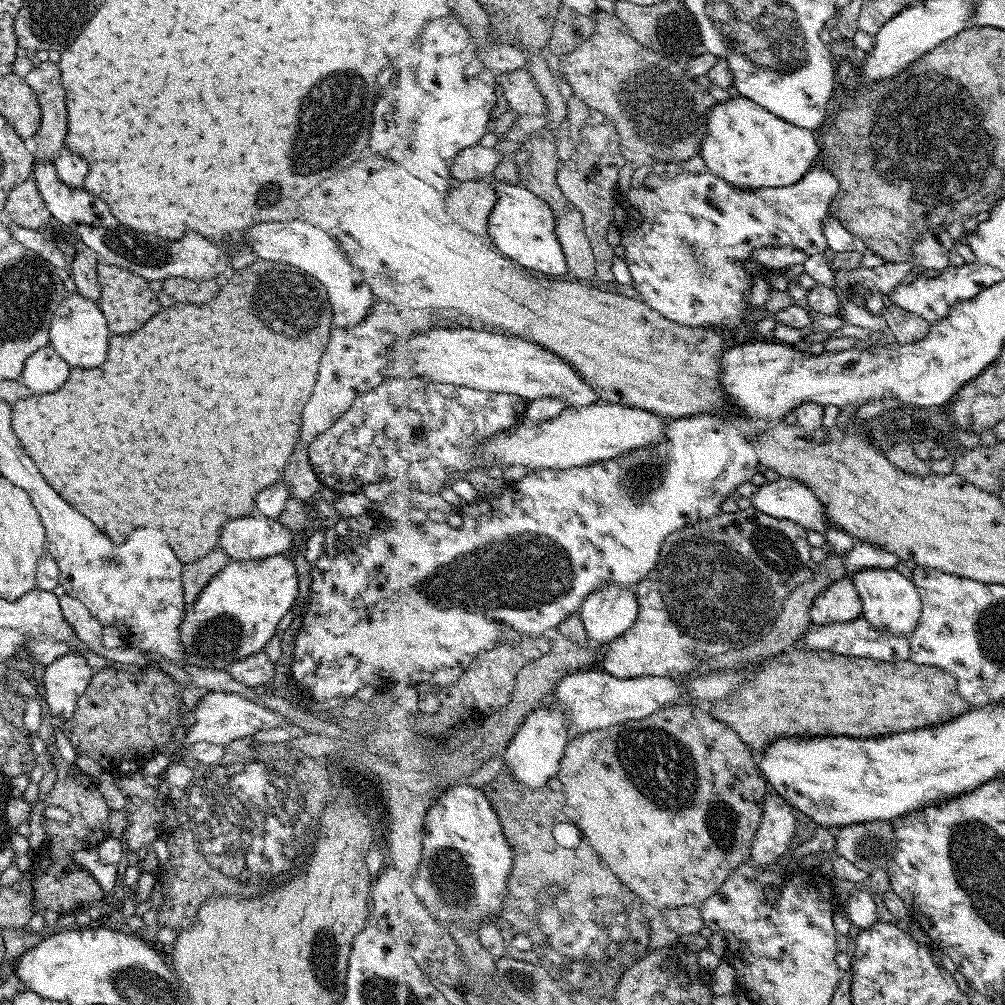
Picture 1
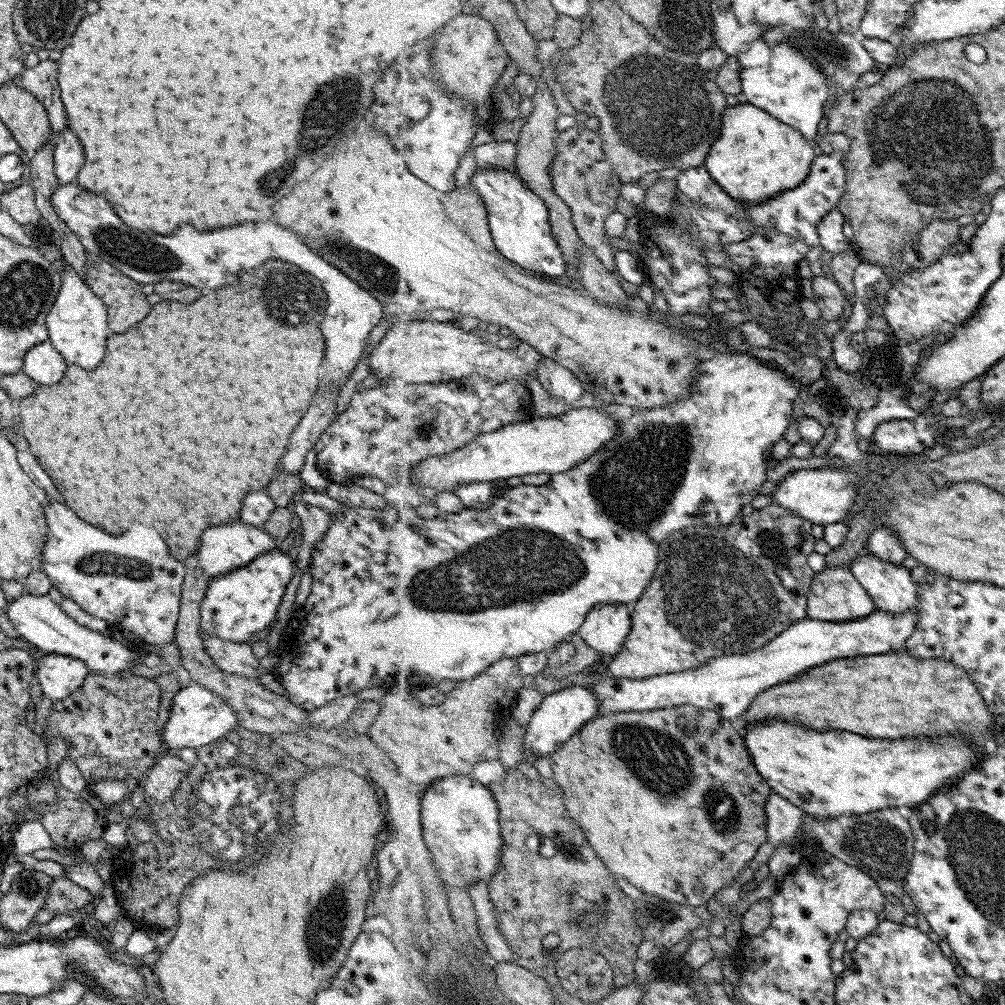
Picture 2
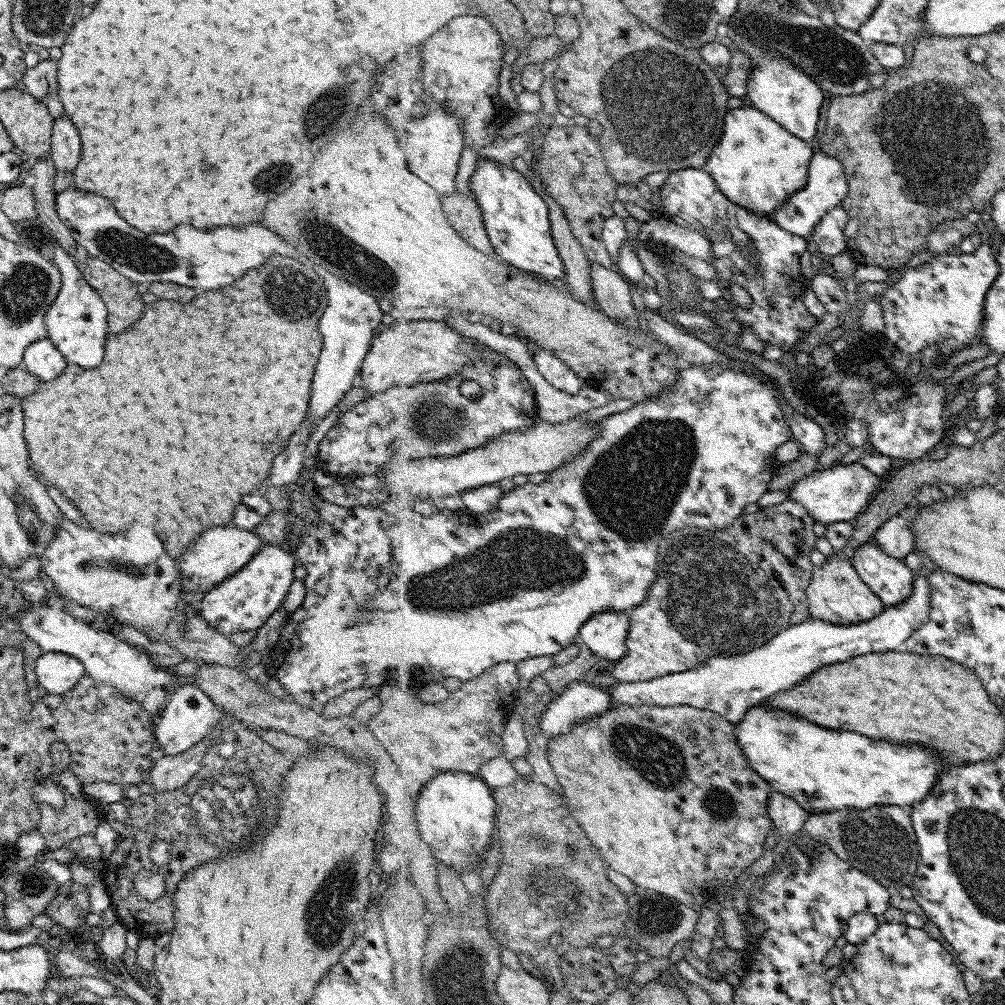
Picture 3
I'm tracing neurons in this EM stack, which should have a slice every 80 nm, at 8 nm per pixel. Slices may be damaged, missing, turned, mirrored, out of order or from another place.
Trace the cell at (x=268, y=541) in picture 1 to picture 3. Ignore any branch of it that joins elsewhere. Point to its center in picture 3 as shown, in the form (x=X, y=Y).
(x=219, y=553)

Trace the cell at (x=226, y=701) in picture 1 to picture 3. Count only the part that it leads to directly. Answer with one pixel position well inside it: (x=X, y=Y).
(x=190, y=714)

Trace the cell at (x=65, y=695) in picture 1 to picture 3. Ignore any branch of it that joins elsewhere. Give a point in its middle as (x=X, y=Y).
(x=58, y=673)

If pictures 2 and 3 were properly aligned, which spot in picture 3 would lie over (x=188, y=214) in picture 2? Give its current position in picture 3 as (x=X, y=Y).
(x=188, y=214)

